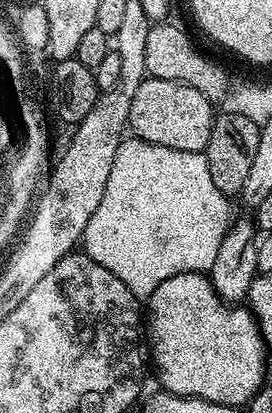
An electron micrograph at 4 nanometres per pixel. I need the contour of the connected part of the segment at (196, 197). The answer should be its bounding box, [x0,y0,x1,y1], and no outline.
[83,138,231,298]

